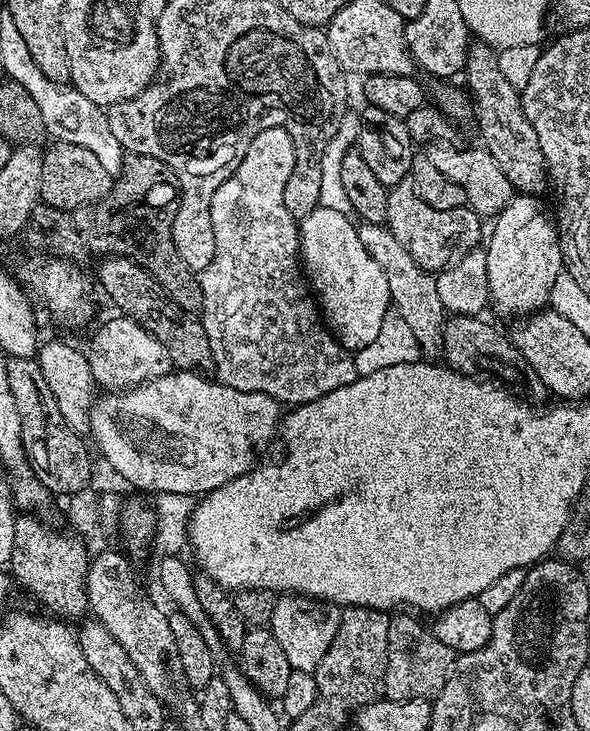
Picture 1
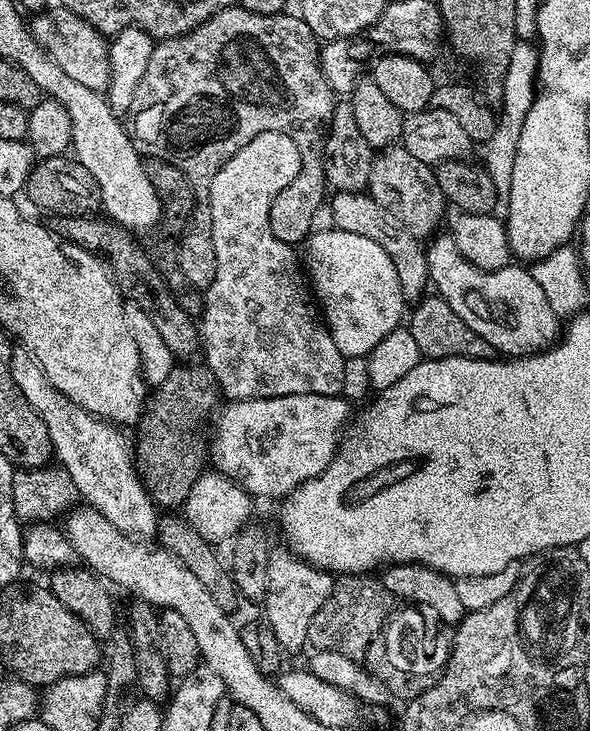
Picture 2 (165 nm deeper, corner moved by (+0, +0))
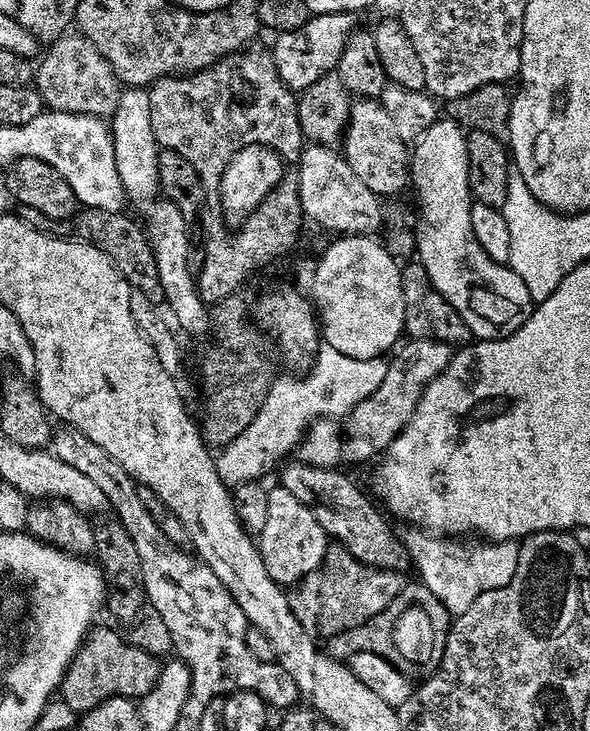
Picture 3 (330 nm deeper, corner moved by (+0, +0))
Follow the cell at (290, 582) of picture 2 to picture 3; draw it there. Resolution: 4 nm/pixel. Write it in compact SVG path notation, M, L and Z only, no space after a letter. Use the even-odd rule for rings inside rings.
M279 486L269 487L266 503L266 526L262 526L258 533L258 547L262 554L262 562L266 562L266 574L270 574L270 578L274 578L276 584L295 586L302 578L319 570L320 563L330 546L330 537L324 533L322 526L318 526L318 518L314 518L314 514L310 514L310 510L302 506L302 502L294 498L294 494L290 494L290 490Z

